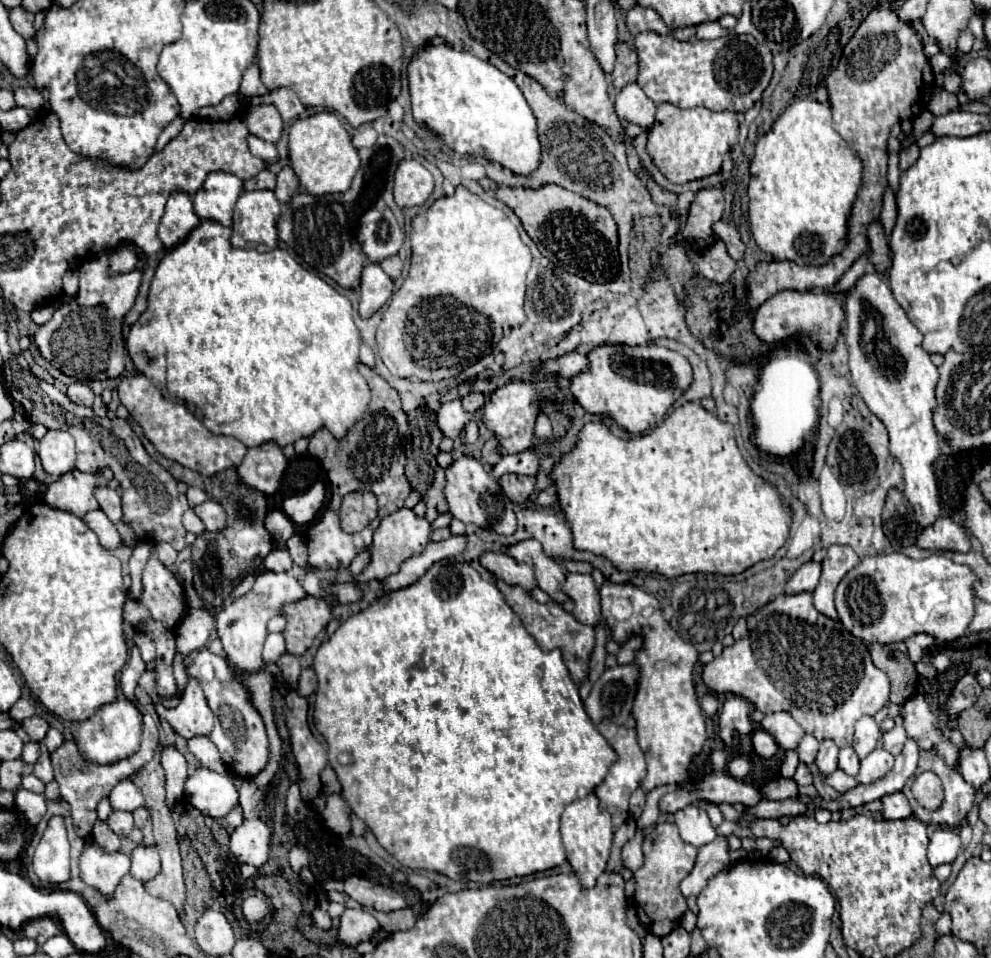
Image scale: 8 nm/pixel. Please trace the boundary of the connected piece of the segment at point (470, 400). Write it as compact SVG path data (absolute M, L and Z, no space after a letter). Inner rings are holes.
M472 392L472 394L466 394L464 398L460 398L464 410L470 412L470 414L474 414L476 410L480 410L484 406L484 400L486 400L484 394L478 394L478 392Z

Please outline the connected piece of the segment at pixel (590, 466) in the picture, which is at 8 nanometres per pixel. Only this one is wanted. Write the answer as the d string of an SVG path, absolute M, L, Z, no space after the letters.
M688 402L680 408L676 408L660 426L650 430L644 436L638 438L618 438L614 436L602 422L596 424L586 424L580 434L578 434L578 444L574 452L564 456L552 470L552 478L558 486L558 498L560 498L560 508L564 516L572 522L572 534L574 534L574 546L578 550L588 550L592 554L600 554L608 558L618 570L624 572L650 572L650 574L662 574L666 578L682 576L682 574L694 574L694 572L706 572L706 574L724 574L724 576L734 576L742 574L748 570L752 564L760 560L770 560L786 542L788 532L790 532L790 522L792 522L792 510L780 500L780 492L774 484L758 476L748 462L742 458L742 452L736 444L734 438L734 428L732 424L726 424L718 420L714 414L702 408L700 402Z

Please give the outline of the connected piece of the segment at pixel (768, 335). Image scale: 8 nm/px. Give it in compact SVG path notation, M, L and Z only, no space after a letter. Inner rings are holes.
M780 292L768 298L754 314L754 334L768 346L778 344L800 330L806 332L824 350L832 350L844 324L842 296L834 292Z

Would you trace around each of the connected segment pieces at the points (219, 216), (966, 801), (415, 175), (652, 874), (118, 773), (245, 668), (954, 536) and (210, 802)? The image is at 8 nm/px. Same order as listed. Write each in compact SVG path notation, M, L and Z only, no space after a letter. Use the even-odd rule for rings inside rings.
M212 172L204 180L204 186L192 196L194 214L200 220L214 220L222 226L232 226L232 208L242 190L242 180L234 174Z
M922 750L920 752L920 762L918 762L916 776L926 772L926 770L938 774L938 778L942 780L944 800L942 800L940 808L926 810L926 808L922 808L916 802L916 798L910 792L910 788L904 788L902 794L908 798L914 816L918 820L926 822L926 824L958 826L966 818L968 810L974 804L974 788L964 782L964 778L960 776L958 770L948 770L948 766L944 766L944 762L940 762L940 758L936 758L936 754L928 754L926 750Z
M402 160L394 174L394 200L400 208L422 206L434 190L432 174L416 160Z
M664 822L664 828L654 828L652 834L654 836L648 836L646 832L644 842L642 842L644 866L634 874L634 880L636 880L634 904L636 904L636 912L644 928L654 936L664 938L674 928L678 928L682 916L688 912L686 900L680 894L678 886L692 872L696 856L698 856L698 848L692 844L686 844L680 838L674 822Z
M142 708L142 714L144 714L144 734L142 734L140 754L134 754L134 756L120 760L116 764L104 764L102 766L102 764L94 764L94 762L88 762L86 758L82 758L74 740L66 740L60 748L56 748L50 754L52 768L54 768L54 780L60 786L62 798L72 808L74 828L76 828L76 834L80 838L88 838L88 834L92 832L92 824L96 822L96 804L100 802L100 798L110 794L110 790L112 790L112 786L116 786L116 782L120 782L120 780L128 778L130 774L134 774L136 770L140 770L140 766L144 766L144 762L148 762L154 756L154 748L158 746L158 726L156 726L154 718L144 708Z
M264 572L256 578L254 586L250 588L250 592L246 592L244 596L240 596L238 600L234 600L232 604L228 604L216 618L216 632L220 632L220 640L224 646L224 658L226 664L232 672L232 676L236 678L236 682L244 688L246 696L250 698L250 690L244 684L242 676L248 674L256 674L260 670L264 670L264 658L262 658L262 648L264 648L264 640L268 634L268 620L272 616L284 614L284 606L292 604L292 602L300 602L302 598L306 598L306 590L302 588L302 584L292 578L290 574L282 572L282 574L274 574L274 572Z
M940 516L932 526L924 528L916 540L918 548L924 550L940 550L940 552L968 552L970 550L970 536L966 534L964 526L956 524L950 516Z
M196 768L184 782L184 796L202 814L220 818L238 802L238 790L232 780L210 768Z

